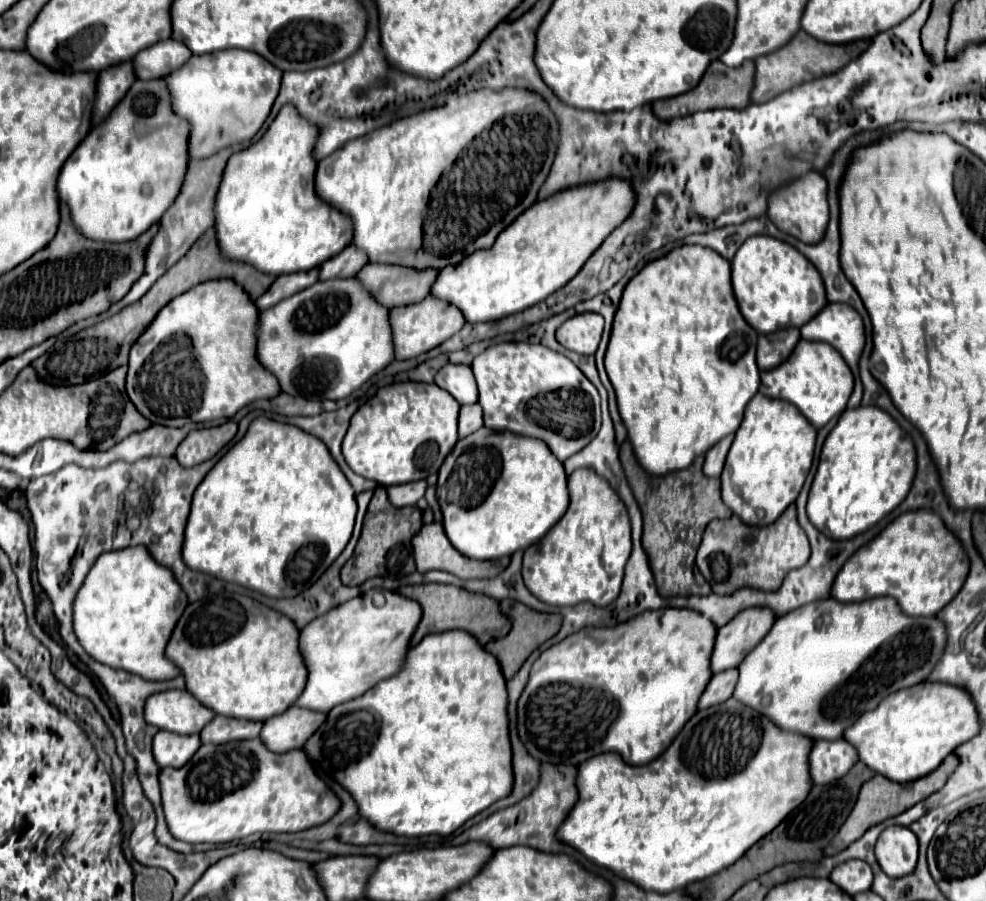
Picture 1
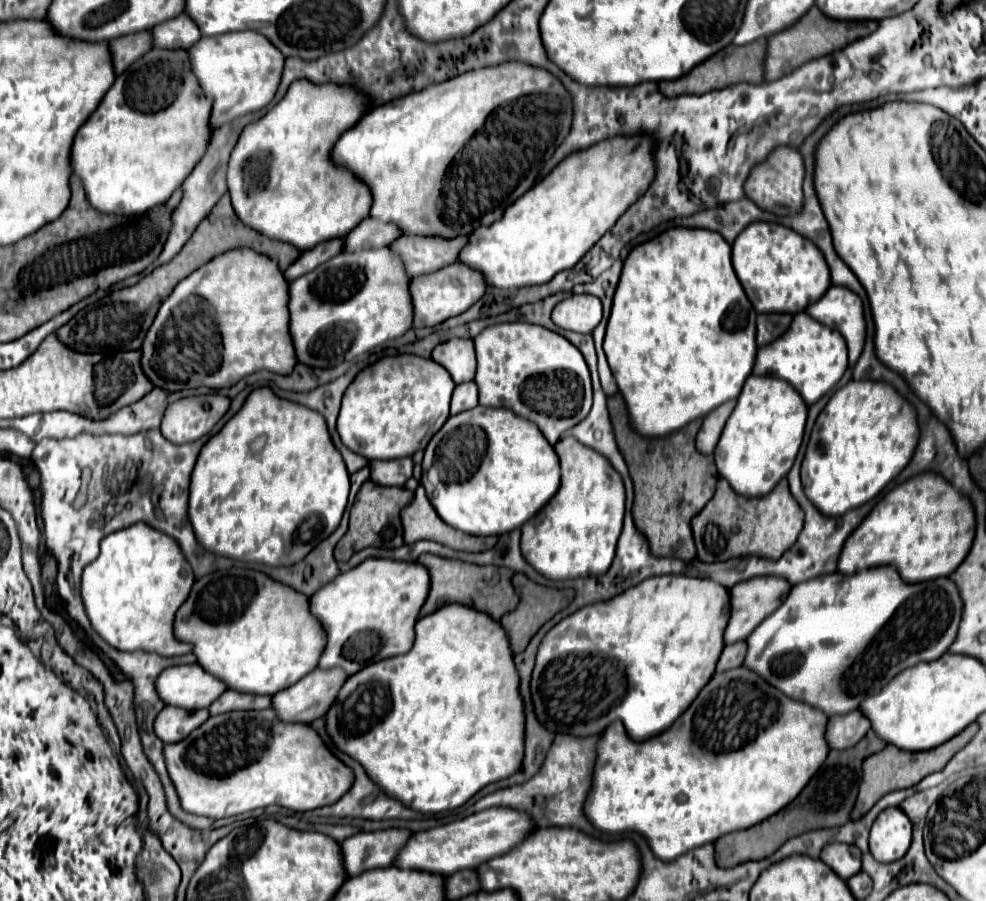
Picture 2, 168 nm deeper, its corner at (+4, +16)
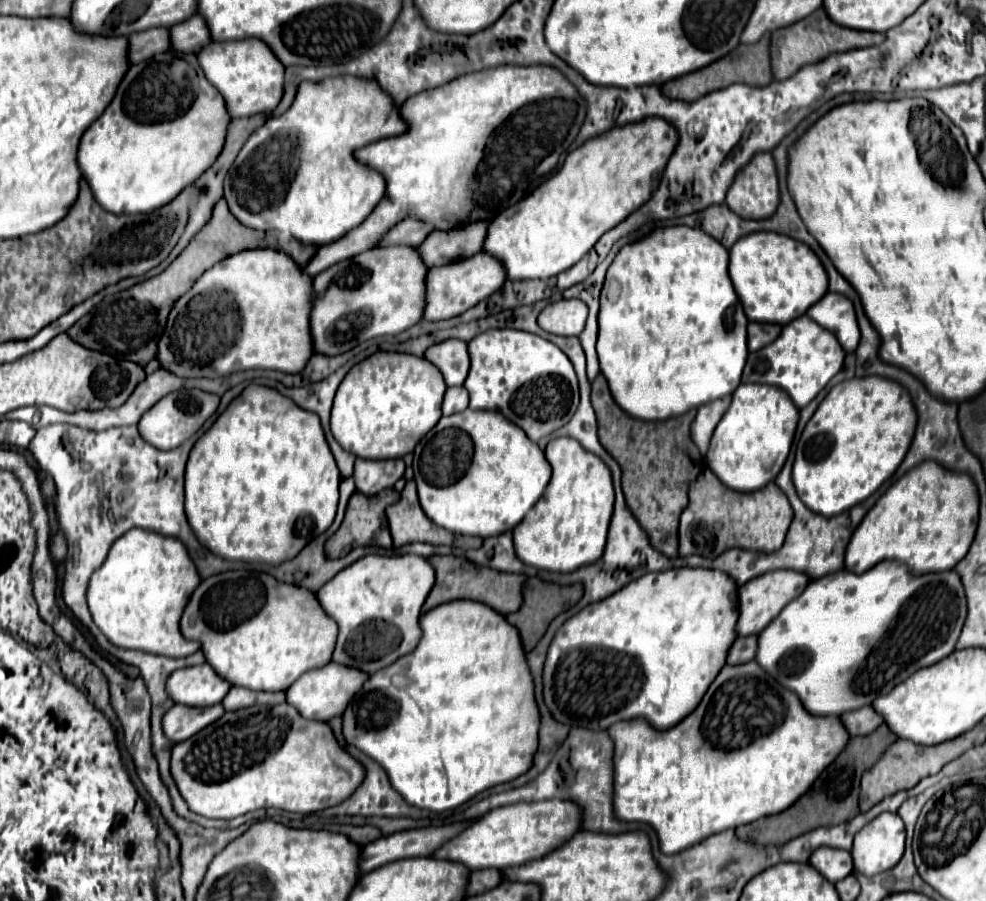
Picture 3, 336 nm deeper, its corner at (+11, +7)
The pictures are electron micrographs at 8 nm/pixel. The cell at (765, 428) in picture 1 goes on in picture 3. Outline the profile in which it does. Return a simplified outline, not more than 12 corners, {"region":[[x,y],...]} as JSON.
{"region":[[783,389],[733,393],[705,455],[735,491],[781,471],[799,409]]}

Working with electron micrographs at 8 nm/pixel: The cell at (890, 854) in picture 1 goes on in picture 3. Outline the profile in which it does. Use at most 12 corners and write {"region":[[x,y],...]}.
{"region":[[881,813],[853,839],[861,875],[883,873],[903,857],[905,825]]}

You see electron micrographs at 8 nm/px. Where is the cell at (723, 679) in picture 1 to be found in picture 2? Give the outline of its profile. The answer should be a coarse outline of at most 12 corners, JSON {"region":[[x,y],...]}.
{"region":[[746,642],[730,644],[722,650],[716,674],[742,666]]}

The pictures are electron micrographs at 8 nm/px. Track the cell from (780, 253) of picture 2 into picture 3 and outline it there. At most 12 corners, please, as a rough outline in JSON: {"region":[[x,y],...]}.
{"region":[[741,237],[729,275],[749,321],[787,325],[827,293],[807,245]]}

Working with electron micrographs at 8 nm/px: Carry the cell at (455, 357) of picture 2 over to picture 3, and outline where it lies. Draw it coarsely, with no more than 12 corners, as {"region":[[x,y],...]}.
{"region":[[447,339],[431,345],[425,359],[449,387],[463,385],[469,373],[467,343]]}

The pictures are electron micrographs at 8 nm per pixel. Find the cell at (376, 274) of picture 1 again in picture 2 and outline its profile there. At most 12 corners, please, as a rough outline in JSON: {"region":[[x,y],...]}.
{"region":[[400,236],[390,244],[408,278],[454,264],[466,236]]}

